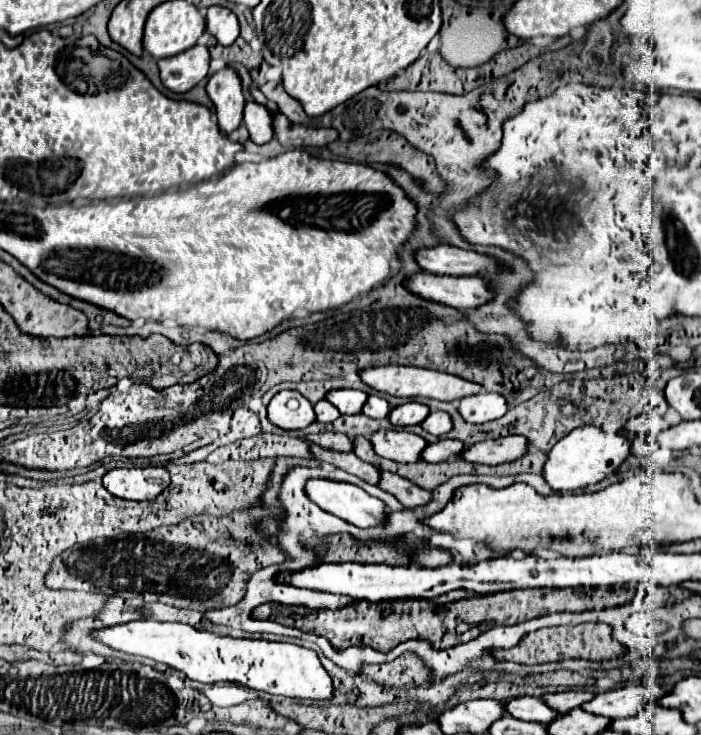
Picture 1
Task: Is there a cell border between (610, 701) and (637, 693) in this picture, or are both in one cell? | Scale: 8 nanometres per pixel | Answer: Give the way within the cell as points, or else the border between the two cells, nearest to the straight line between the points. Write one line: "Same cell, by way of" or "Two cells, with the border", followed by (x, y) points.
Same cell, by way of (616, 696)

